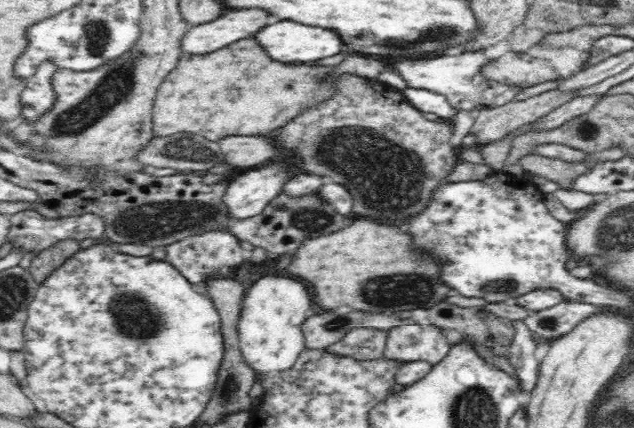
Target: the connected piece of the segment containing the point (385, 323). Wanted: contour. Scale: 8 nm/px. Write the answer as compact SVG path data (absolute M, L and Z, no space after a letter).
M325 312L313 314L301 325L307 349L325 350L328 346L339 342L350 330L356 328L379 329L388 334L395 327L401 326L402 319L388 313L365 314L365 312Z

